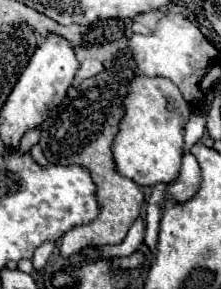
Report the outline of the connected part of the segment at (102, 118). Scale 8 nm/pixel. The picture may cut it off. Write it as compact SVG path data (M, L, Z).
M129 49L119 51L113 63L115 65L105 69L103 73L85 79L77 89L71 87L61 105L57 105L43 121L39 143L49 163L83 163L83 167L91 169L91 175L97 183L97 197L103 207L101 215L93 223L73 227L63 235L63 239L59 241L59 251L63 257L79 253L85 245L118 245L125 239L133 221L139 217L143 205L143 193L139 185L117 173L111 153L111 143L119 131L119 121L123 117L123 99L129 93L131 79L137 77L137 63Z

